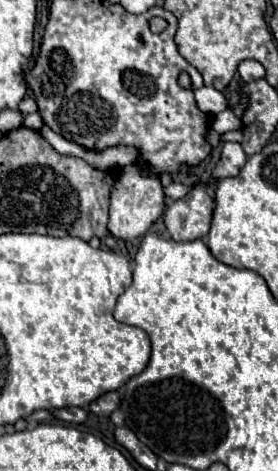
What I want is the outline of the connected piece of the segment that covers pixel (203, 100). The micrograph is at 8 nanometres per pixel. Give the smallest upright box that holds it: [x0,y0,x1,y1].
[194,87,227,113]

